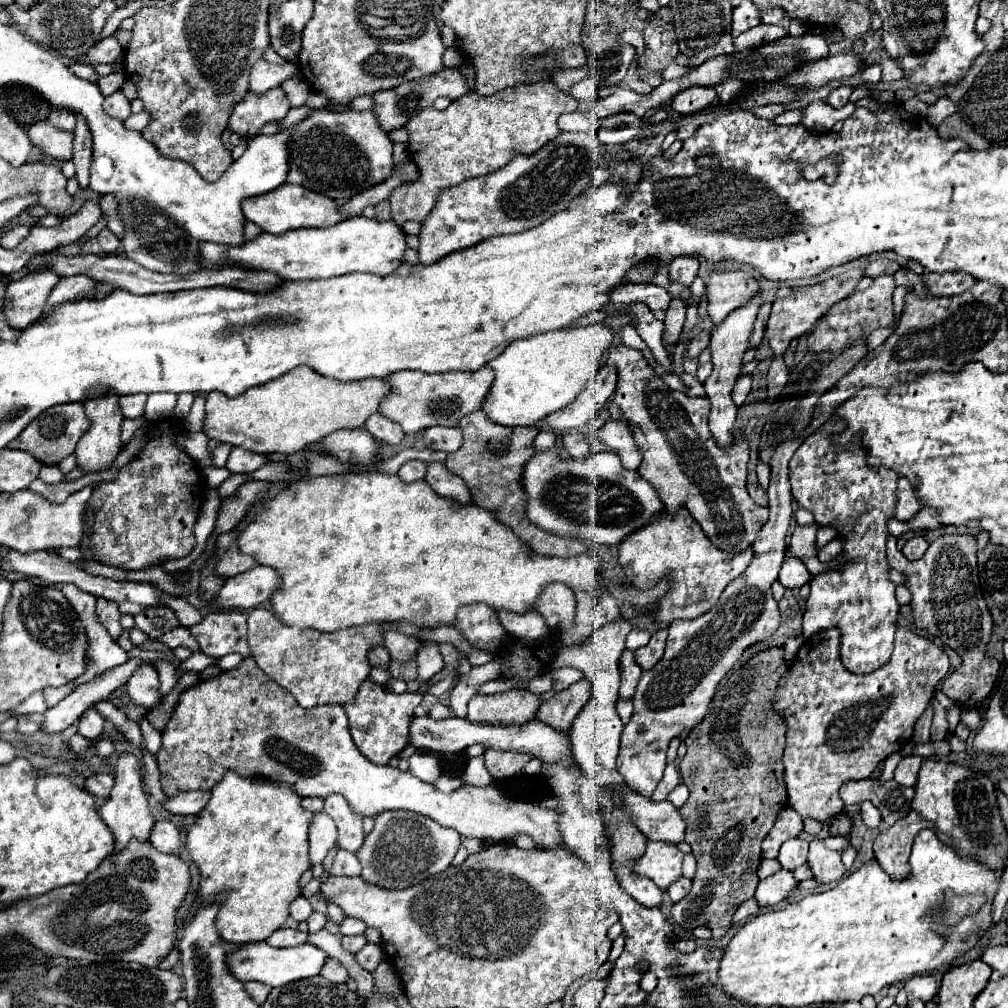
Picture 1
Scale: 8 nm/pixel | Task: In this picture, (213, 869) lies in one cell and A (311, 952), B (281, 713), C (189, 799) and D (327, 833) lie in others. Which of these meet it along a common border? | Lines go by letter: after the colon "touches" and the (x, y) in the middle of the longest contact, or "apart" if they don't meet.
A: touches (255, 941)
B: touches (260, 777)
C: touches (205, 805)
D: touches (307, 841)

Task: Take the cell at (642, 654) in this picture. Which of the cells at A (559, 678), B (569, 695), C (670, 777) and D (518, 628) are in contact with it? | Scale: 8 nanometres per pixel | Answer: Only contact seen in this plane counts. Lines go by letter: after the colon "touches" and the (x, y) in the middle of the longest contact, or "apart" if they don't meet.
A: apart
B: apart
C: apart
D: apart

